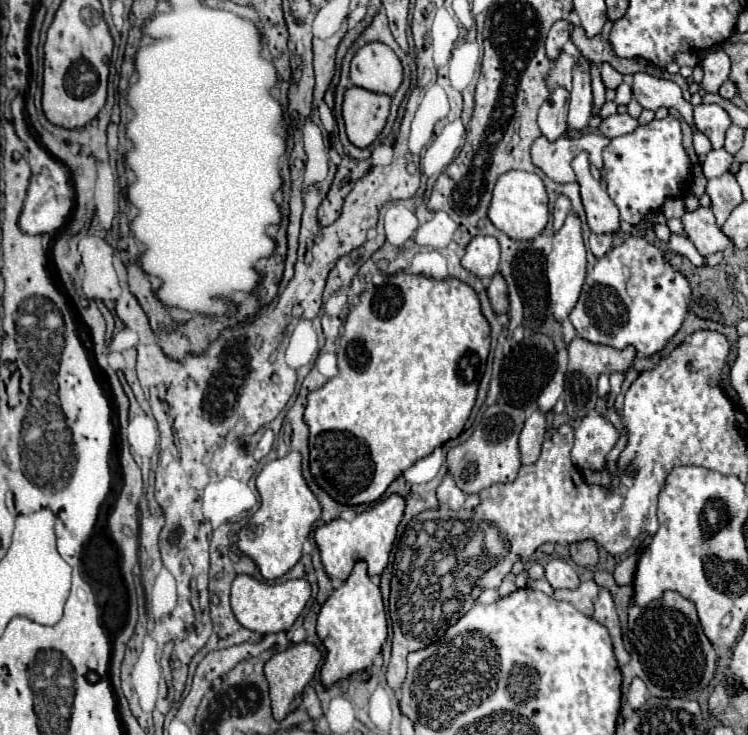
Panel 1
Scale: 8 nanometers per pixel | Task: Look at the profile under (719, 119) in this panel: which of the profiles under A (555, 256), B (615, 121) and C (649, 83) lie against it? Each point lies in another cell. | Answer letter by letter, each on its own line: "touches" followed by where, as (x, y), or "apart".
A: apart
B: apart
C: touches (693, 115)

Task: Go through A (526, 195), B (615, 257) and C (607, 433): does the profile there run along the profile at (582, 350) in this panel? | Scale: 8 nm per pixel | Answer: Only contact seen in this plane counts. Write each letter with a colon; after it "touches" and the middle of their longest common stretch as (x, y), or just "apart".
A: apart
B: touches (608, 345)
C: touches (586, 415)

